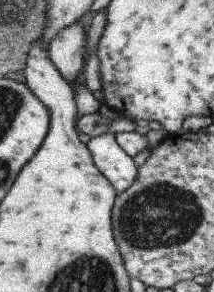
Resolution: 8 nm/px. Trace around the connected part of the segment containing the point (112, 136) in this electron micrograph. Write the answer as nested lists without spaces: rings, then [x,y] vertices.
[[[106,132],[91,138],[87,143],[102,174],[116,187],[118,193],[126,192],[139,177],[139,167],[134,158],[124,152],[116,140],[116,132]]]

